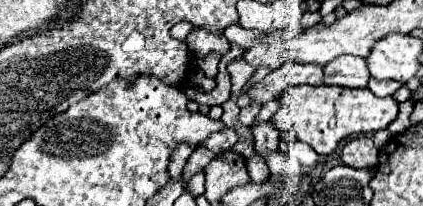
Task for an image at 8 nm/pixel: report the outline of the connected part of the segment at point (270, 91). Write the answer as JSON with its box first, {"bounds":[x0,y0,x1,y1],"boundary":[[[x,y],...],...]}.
{"bounds":[251,64,323,104],"boundary":[[[283,64],[251,88],[251,98],[263,104],[279,96],[285,88],[297,84],[321,84],[323,68],[319,64]]]}

